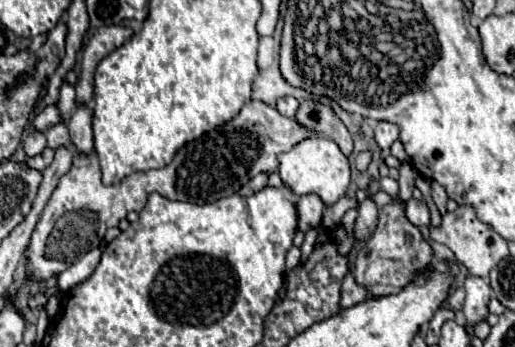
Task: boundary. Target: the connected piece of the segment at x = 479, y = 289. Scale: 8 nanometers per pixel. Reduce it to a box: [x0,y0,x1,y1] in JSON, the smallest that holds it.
[463,277,491,325]

